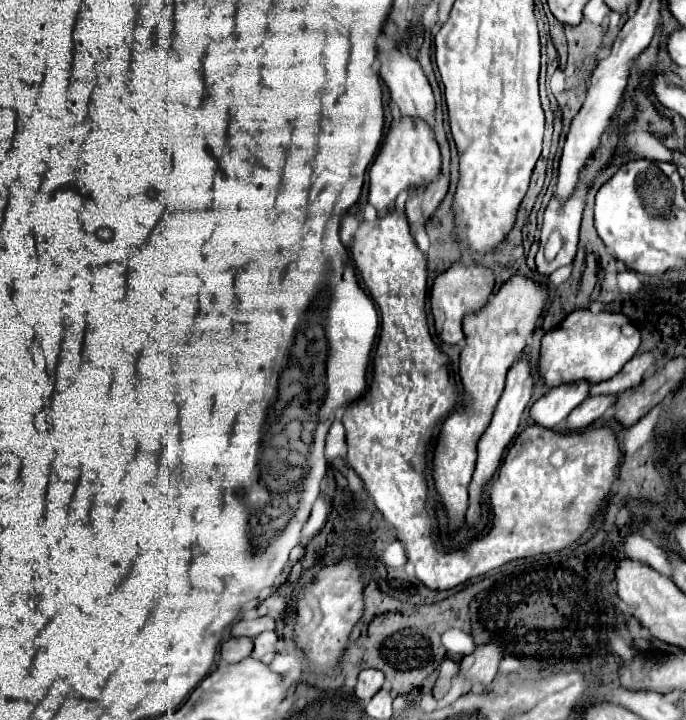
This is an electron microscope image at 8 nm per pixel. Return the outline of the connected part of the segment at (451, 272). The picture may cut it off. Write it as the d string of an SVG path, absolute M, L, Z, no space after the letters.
M454 263L448 271L436 277L432 291L430 291L430 307L434 315L434 329L442 343L456 345L464 339L462 333L462 319L474 311L480 311L488 301L494 289L494 273L482 265L462 265Z

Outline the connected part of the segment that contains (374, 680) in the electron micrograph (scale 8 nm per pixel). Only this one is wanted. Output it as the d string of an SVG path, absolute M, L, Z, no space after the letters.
M364 669L364 671L358 675L356 697L366 703L368 699L372 699L372 697L382 689L382 683L384 683L384 673L382 673L382 671Z

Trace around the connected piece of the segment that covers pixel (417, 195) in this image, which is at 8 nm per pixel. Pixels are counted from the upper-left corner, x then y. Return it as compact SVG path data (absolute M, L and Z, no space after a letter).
M438 175L434 181L430 181L426 187L410 189L410 197L406 201L406 217L410 223L426 223L440 201L444 199L448 191L448 179L444 175Z

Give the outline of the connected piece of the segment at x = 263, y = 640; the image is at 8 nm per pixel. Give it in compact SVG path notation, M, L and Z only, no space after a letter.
M264 631L254 639L254 649L250 653L252 659L258 659L262 663L270 663L274 659L274 645L278 641L278 635L274 631Z

